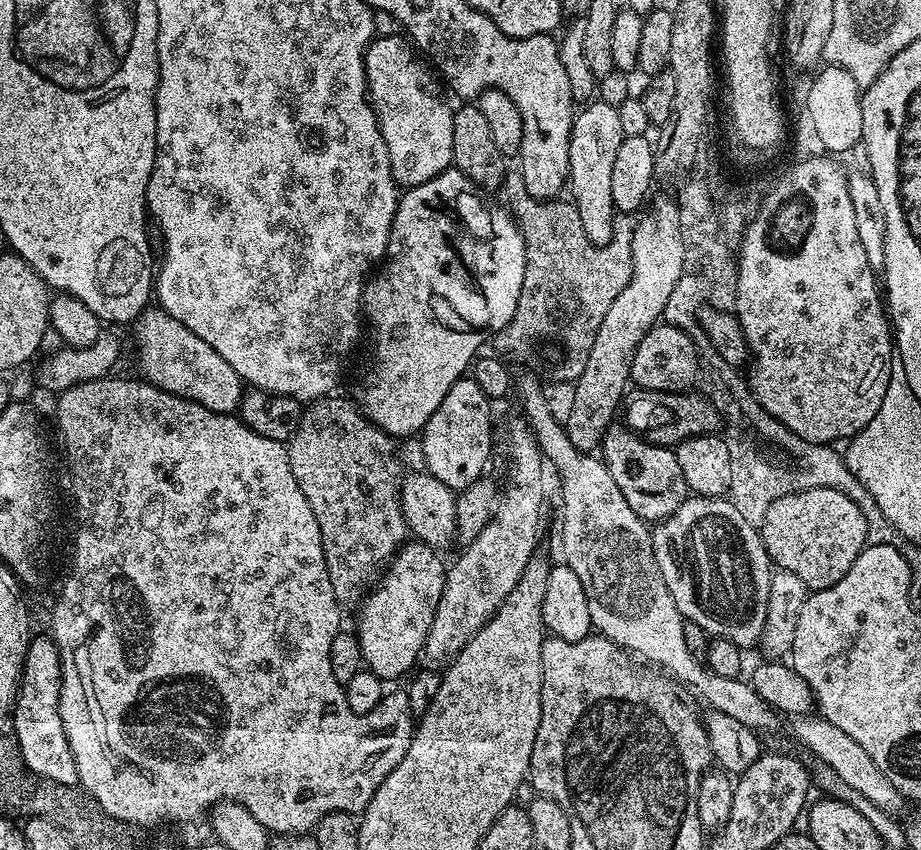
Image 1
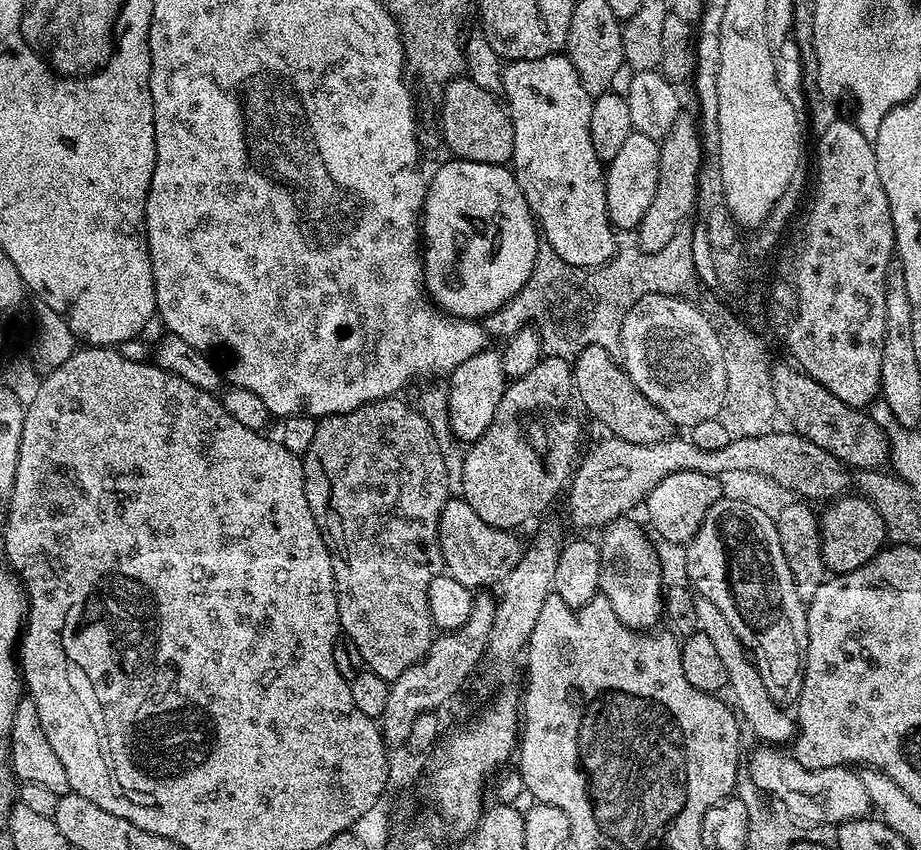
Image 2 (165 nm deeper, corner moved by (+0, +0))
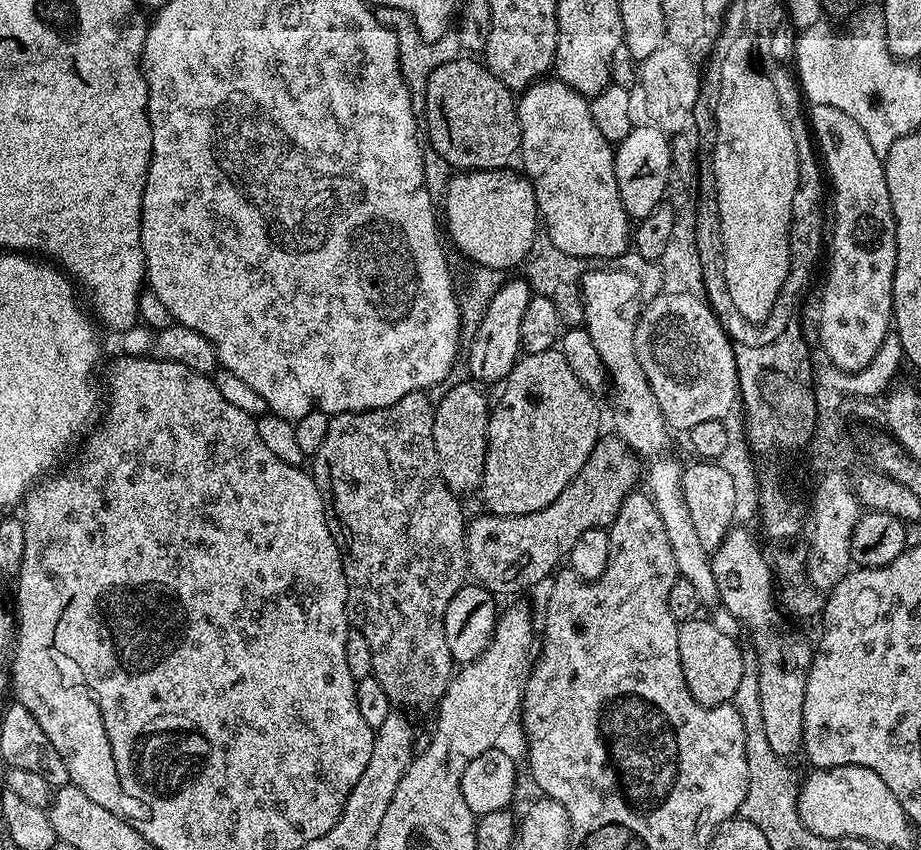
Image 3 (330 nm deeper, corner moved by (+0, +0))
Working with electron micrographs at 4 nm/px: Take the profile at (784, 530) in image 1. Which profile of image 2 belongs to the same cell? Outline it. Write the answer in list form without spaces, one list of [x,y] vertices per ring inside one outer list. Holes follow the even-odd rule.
[[[845,494],[829,503],[823,513],[819,513],[820,549],[824,567],[829,573],[839,574],[858,570],[870,558],[879,554],[888,540],[888,531],[882,522],[882,514],[874,510],[869,500],[859,494]]]

